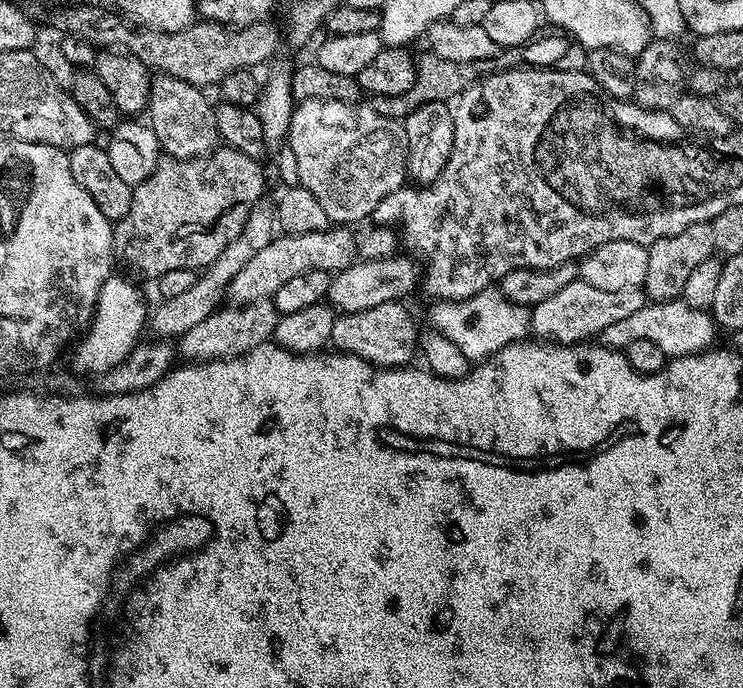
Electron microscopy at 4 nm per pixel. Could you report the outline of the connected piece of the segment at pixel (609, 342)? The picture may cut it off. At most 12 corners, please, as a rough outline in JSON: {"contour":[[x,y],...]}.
{"contour":[[683,298],[644,303],[598,340],[646,338],[665,358],[709,351],[718,325]]}

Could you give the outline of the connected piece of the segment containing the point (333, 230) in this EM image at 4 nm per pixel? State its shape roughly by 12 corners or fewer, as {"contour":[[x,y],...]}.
{"contour":[[357,233],[280,234],[228,283],[236,306],[298,274],[349,268]]}

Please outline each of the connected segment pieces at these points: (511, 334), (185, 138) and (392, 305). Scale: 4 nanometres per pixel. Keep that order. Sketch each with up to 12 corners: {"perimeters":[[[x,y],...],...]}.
{"perimeters":[[[495,287],[431,306],[431,327],[469,362],[532,331]],[[152,76],[146,116],[165,157],[217,147],[197,85]],[[401,301],[337,315],[335,351],[378,368],[418,352],[418,327]]]}

